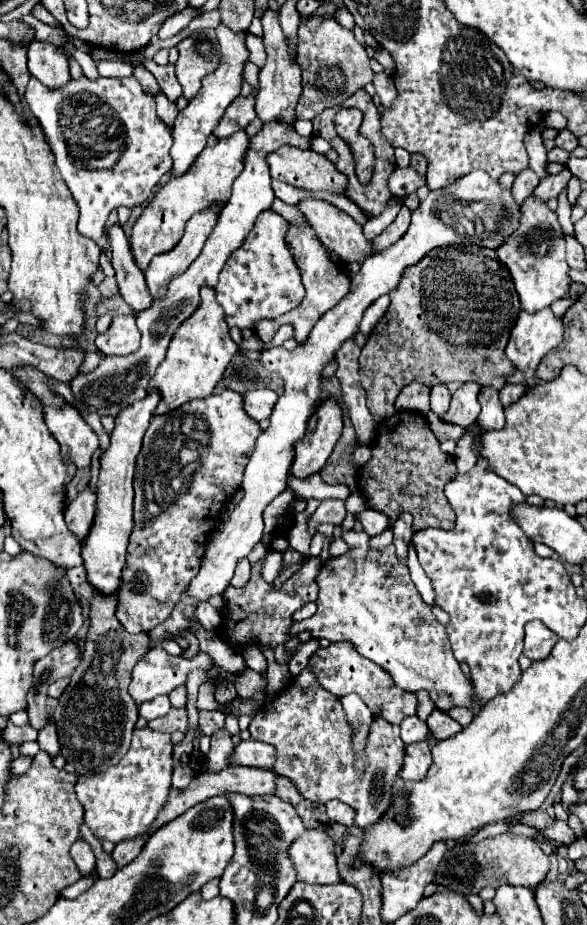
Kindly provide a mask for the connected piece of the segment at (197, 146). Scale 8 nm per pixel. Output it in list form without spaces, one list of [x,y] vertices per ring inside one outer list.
[[[220,24],[216,28],[216,36],[218,36],[218,42],[220,42],[220,52],[222,52],[220,66],[216,68],[216,72],[204,76],[200,92],[190,100],[190,104],[184,110],[180,110],[180,114],[174,120],[174,130],[172,130],[174,146],[170,150],[170,156],[174,160],[172,176],[184,174],[192,166],[192,162],[196,160],[196,156],[204,150],[208,136],[218,126],[224,110],[232,104],[232,100],[236,96],[240,96],[240,86],[244,82],[242,72],[244,72],[244,64],[248,62],[248,54],[250,54],[248,48],[246,48],[246,44],[244,44],[246,34],[236,34],[228,26]]]

